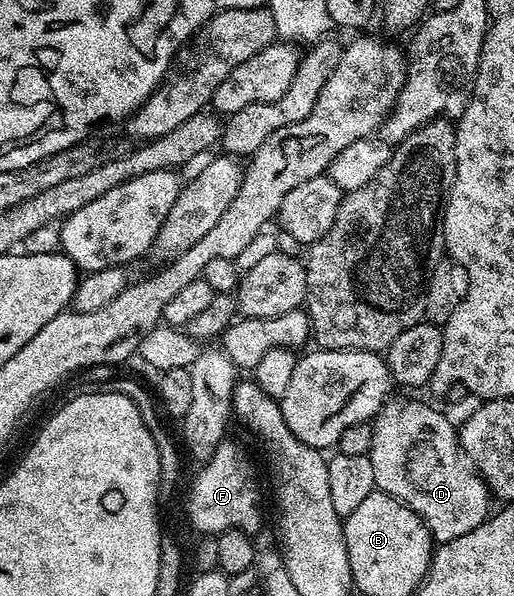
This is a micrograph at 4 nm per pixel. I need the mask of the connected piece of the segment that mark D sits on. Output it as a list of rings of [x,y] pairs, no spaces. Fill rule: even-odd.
[[[389,399],[378,415],[371,421],[372,441],[367,456],[374,466],[374,482],[377,489],[387,496],[401,500],[422,518],[433,541],[445,544],[462,534],[470,534],[490,515],[488,507],[494,504],[486,482],[468,461],[468,455],[460,448],[457,425],[451,424],[442,413],[420,400]]]

